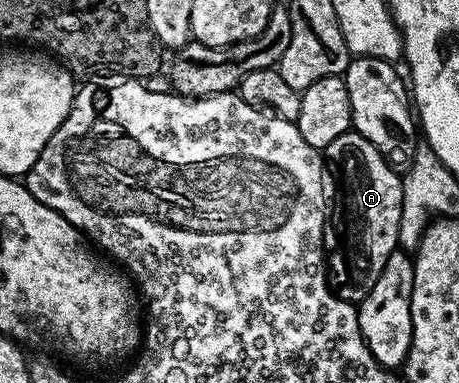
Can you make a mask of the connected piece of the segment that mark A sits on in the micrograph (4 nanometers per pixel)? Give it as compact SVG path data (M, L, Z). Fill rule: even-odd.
M356 132L332 139L324 151L332 181L338 184L342 196L342 214L333 218L332 229L338 232L338 242L328 253L328 280L334 294L351 303L361 303L376 287L382 265L388 255L399 248L398 228L402 206L402 177ZM334 172L334 173L333 173Z

